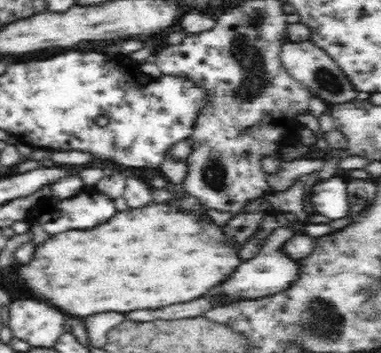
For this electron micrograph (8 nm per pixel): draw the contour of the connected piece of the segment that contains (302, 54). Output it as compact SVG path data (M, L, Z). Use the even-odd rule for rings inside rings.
M311 40L304 42L285 41L281 46L279 57L282 66L296 81L307 86L314 97L321 98L328 105L335 103L347 103L355 99L355 89L349 83L349 79L345 77L345 73L335 65L332 57L319 46L315 45Z

